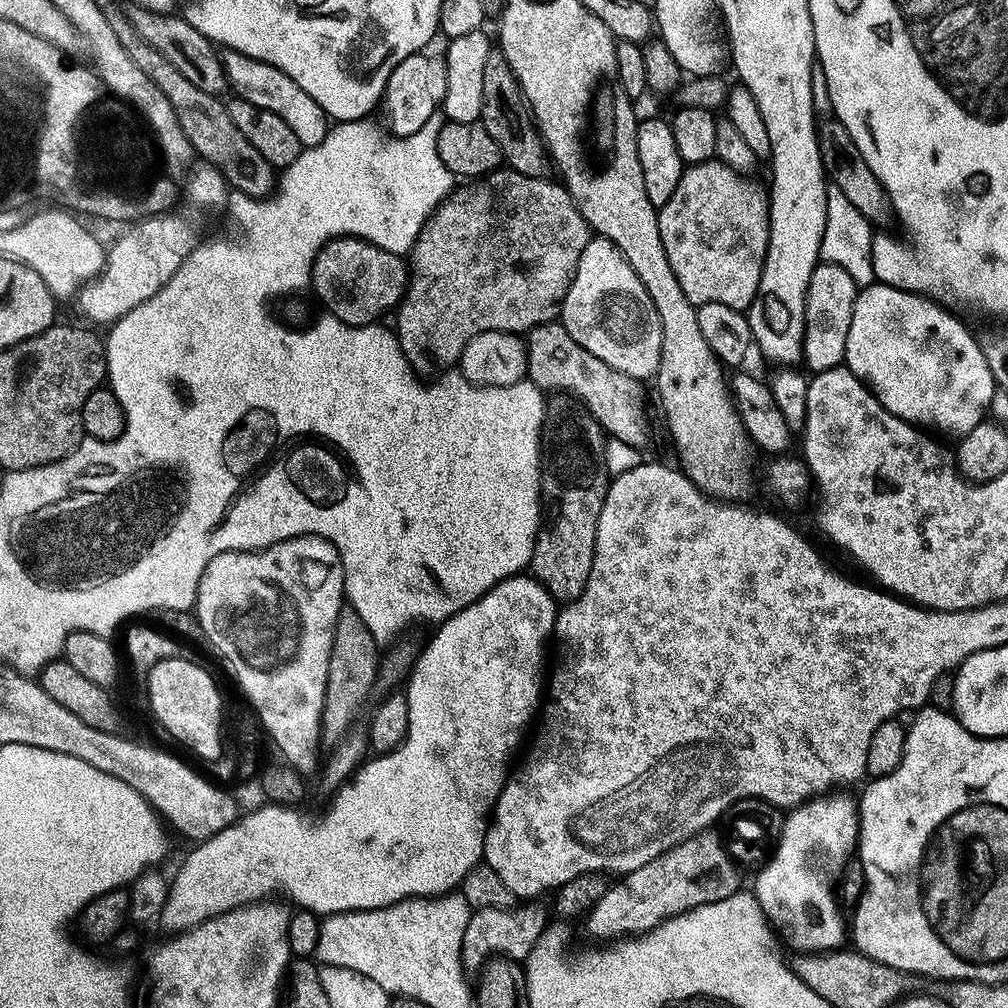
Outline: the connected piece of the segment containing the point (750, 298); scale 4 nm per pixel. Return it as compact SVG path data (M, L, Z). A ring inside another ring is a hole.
M718 159L685 167L680 173L680 181L670 194L670 198L658 210L656 221L678 286L691 304L697 306L721 303L722 306L747 310L754 302L758 282L764 265L764 255L768 249L768 201L769 197L760 188L748 181L747 175L735 172Z

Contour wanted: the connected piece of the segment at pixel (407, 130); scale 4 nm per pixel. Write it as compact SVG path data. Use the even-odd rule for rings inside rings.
M417 54L398 62L384 87L382 109L388 119L387 131L394 136L409 136L426 126L441 111L446 93L446 65L439 55Z

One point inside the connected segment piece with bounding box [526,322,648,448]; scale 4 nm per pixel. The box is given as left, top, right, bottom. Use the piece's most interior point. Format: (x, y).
(556, 363)

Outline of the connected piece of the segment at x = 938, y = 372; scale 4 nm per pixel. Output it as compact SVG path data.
M873 282L859 289L854 302L854 318L850 318L852 332L846 338L844 364L876 395L876 400L890 410L890 414L921 429L961 438L986 420L992 407L992 395L998 389L981 341L975 340L967 326L948 312L951 311L947 307L927 296Z

